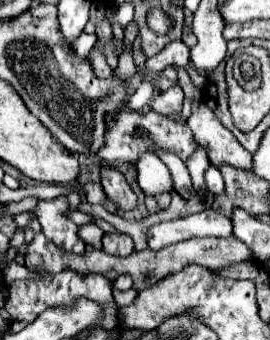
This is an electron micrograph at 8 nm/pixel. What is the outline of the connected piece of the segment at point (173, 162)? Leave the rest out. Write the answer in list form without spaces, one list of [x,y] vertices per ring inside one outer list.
[[[161,148],[155,150],[155,154],[157,154],[159,160],[169,168],[171,178],[173,178],[173,188],[175,188],[185,200],[191,199],[196,194],[196,191],[193,190],[193,186],[191,186],[191,180],[189,180],[189,172],[187,172],[185,162],[183,162],[179,156],[175,156],[175,154],[167,152],[167,150],[161,150]]]

